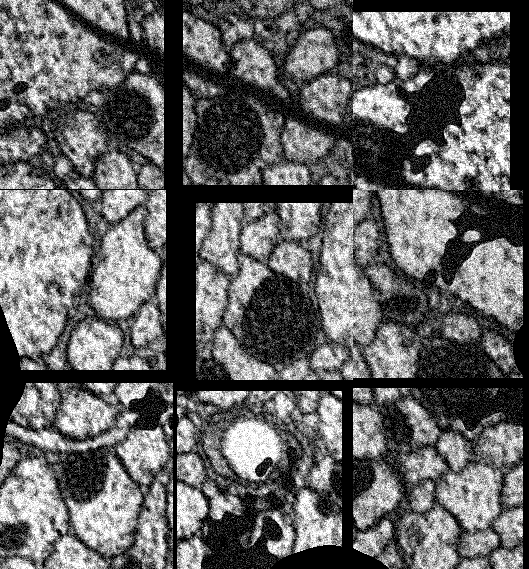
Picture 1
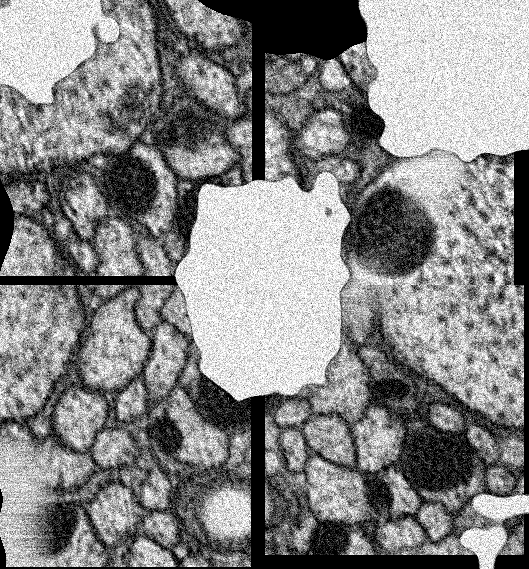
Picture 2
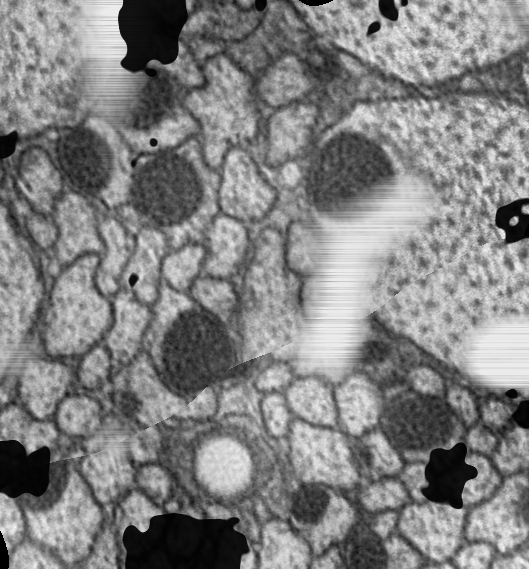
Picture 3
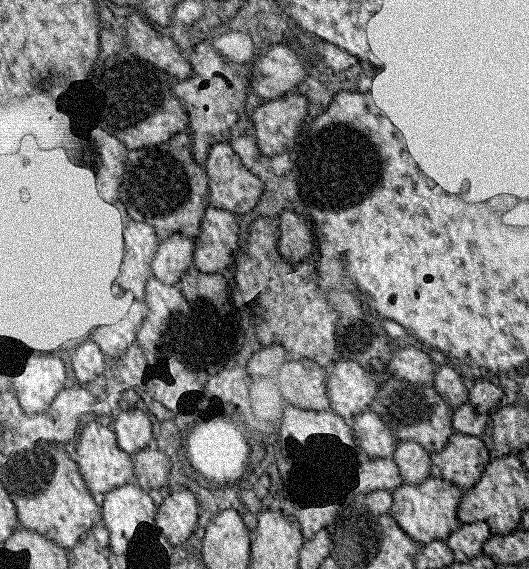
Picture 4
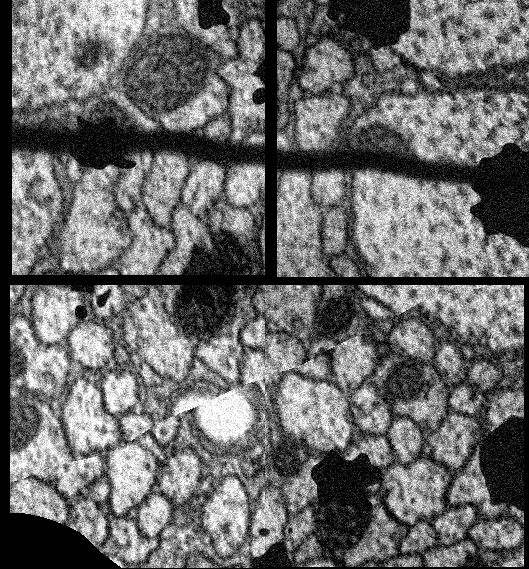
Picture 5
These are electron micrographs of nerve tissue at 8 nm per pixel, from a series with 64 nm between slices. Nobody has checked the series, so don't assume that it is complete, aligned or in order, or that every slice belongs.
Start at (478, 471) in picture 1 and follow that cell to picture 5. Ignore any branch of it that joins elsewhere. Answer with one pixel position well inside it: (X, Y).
(417, 492)

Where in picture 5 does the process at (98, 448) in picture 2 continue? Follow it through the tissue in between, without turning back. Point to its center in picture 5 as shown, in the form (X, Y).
(91, 345)

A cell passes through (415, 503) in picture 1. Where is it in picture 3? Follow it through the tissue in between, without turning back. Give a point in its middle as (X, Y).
(382, 524)

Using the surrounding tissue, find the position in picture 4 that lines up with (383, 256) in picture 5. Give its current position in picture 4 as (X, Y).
(381, 284)

